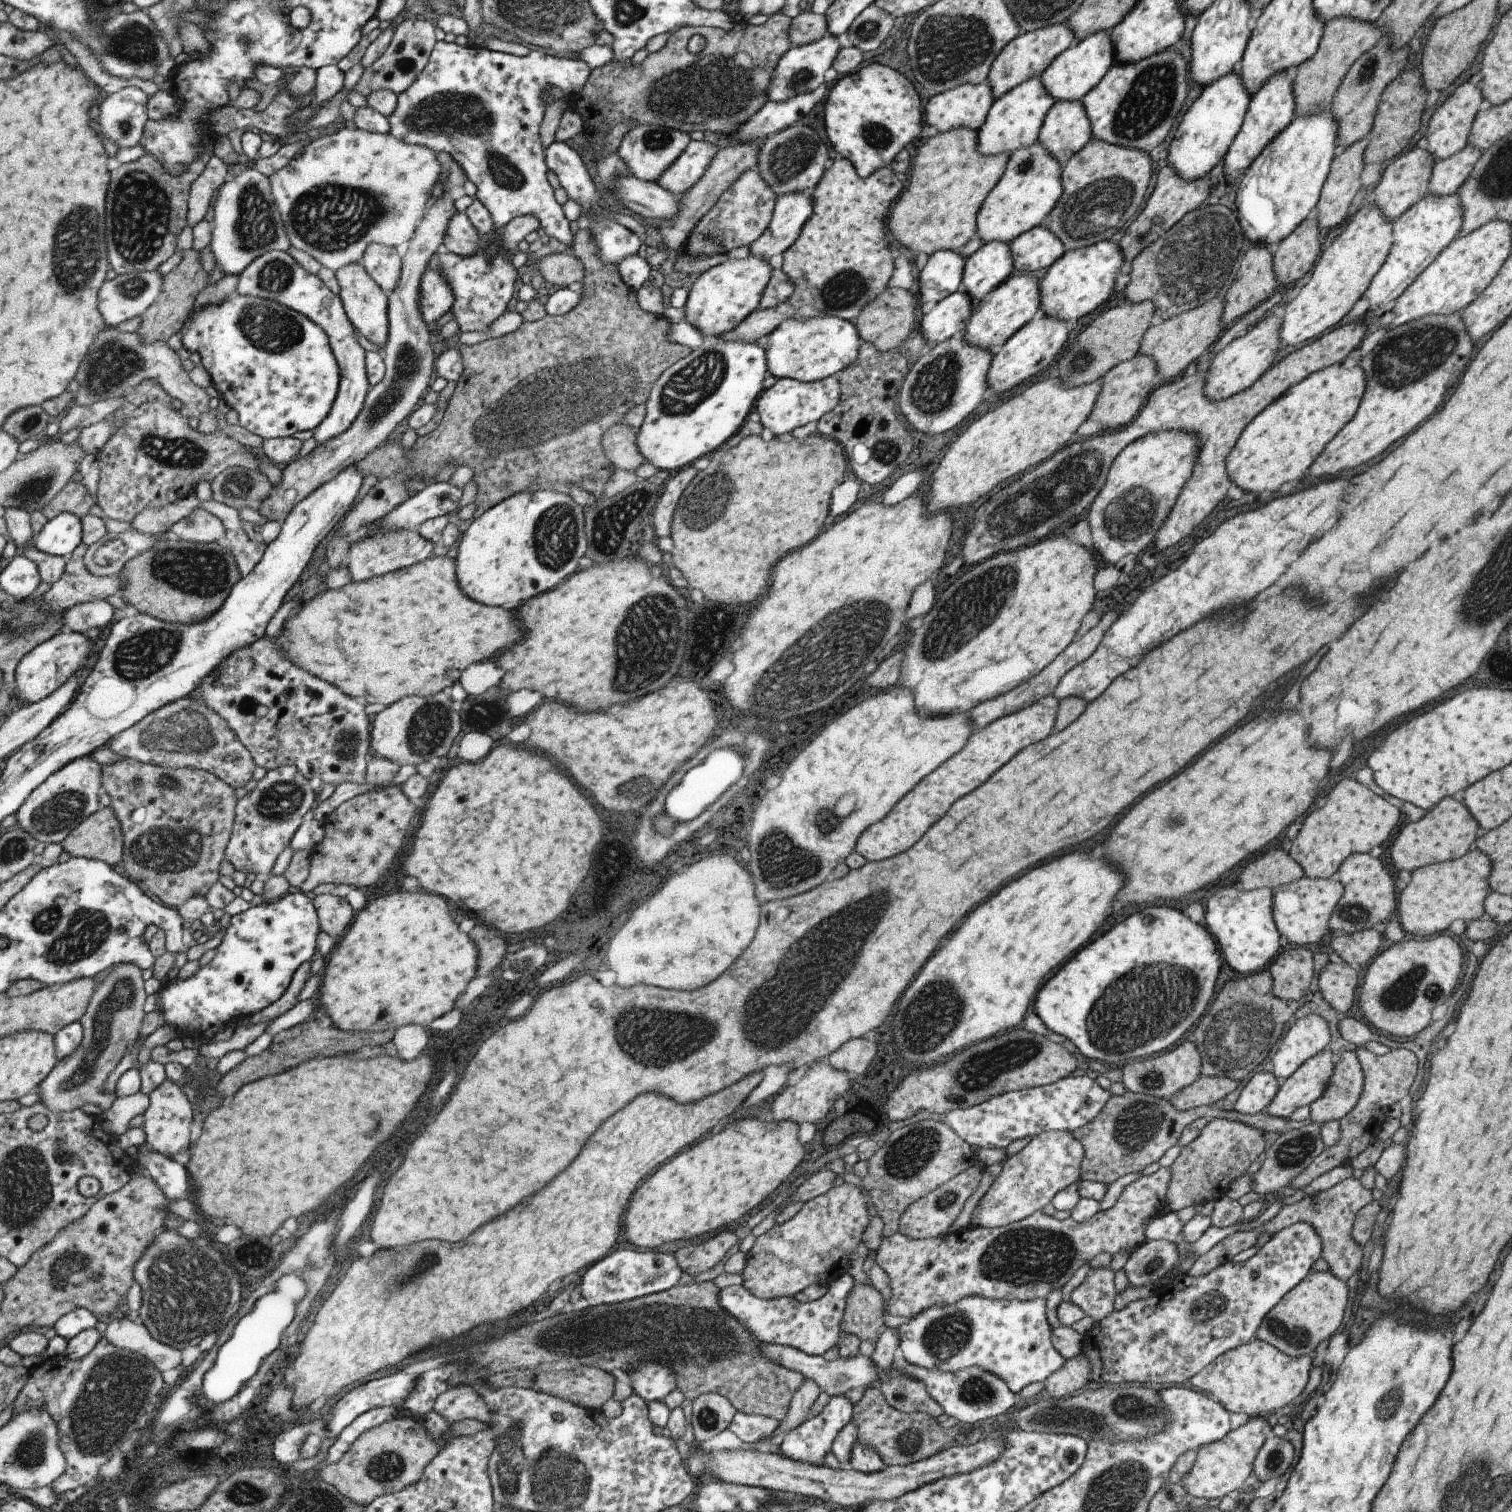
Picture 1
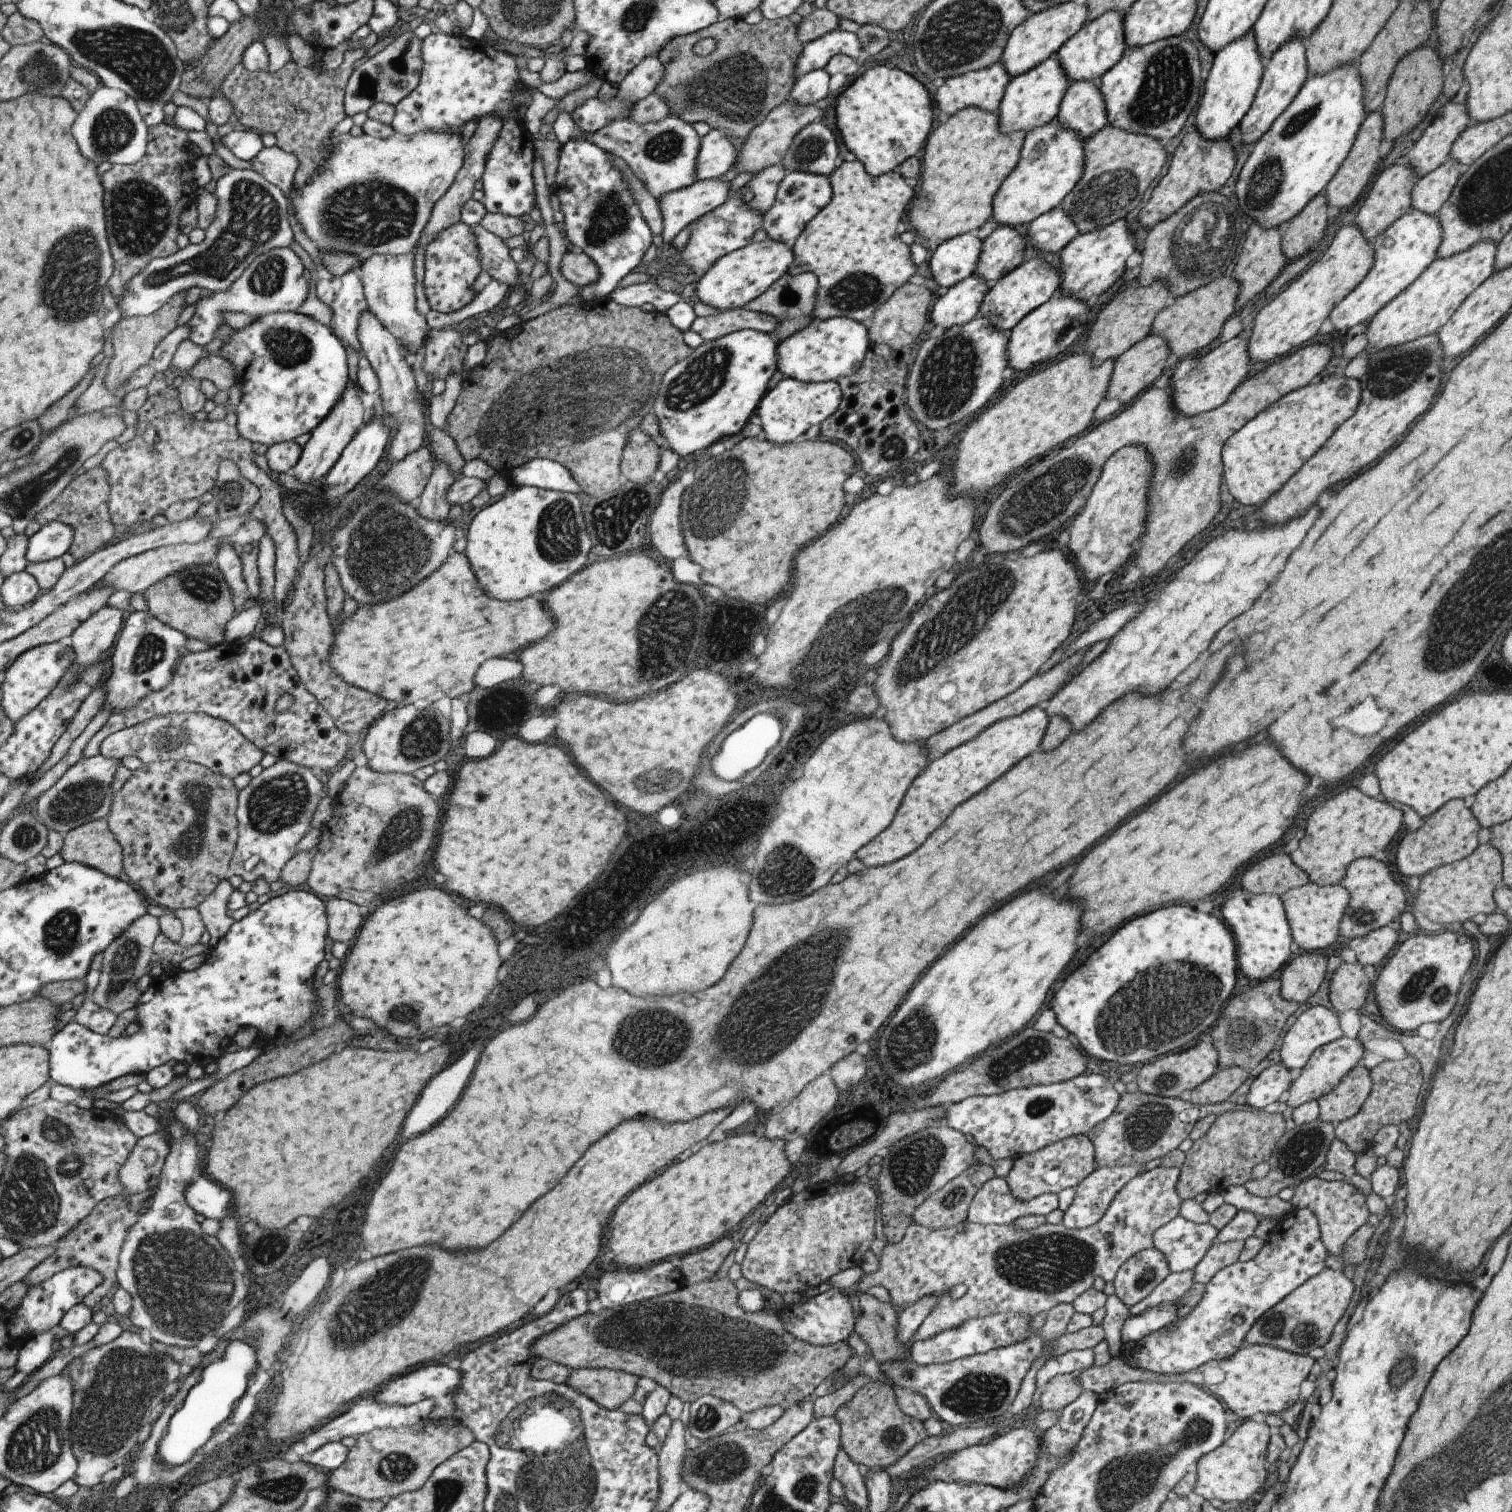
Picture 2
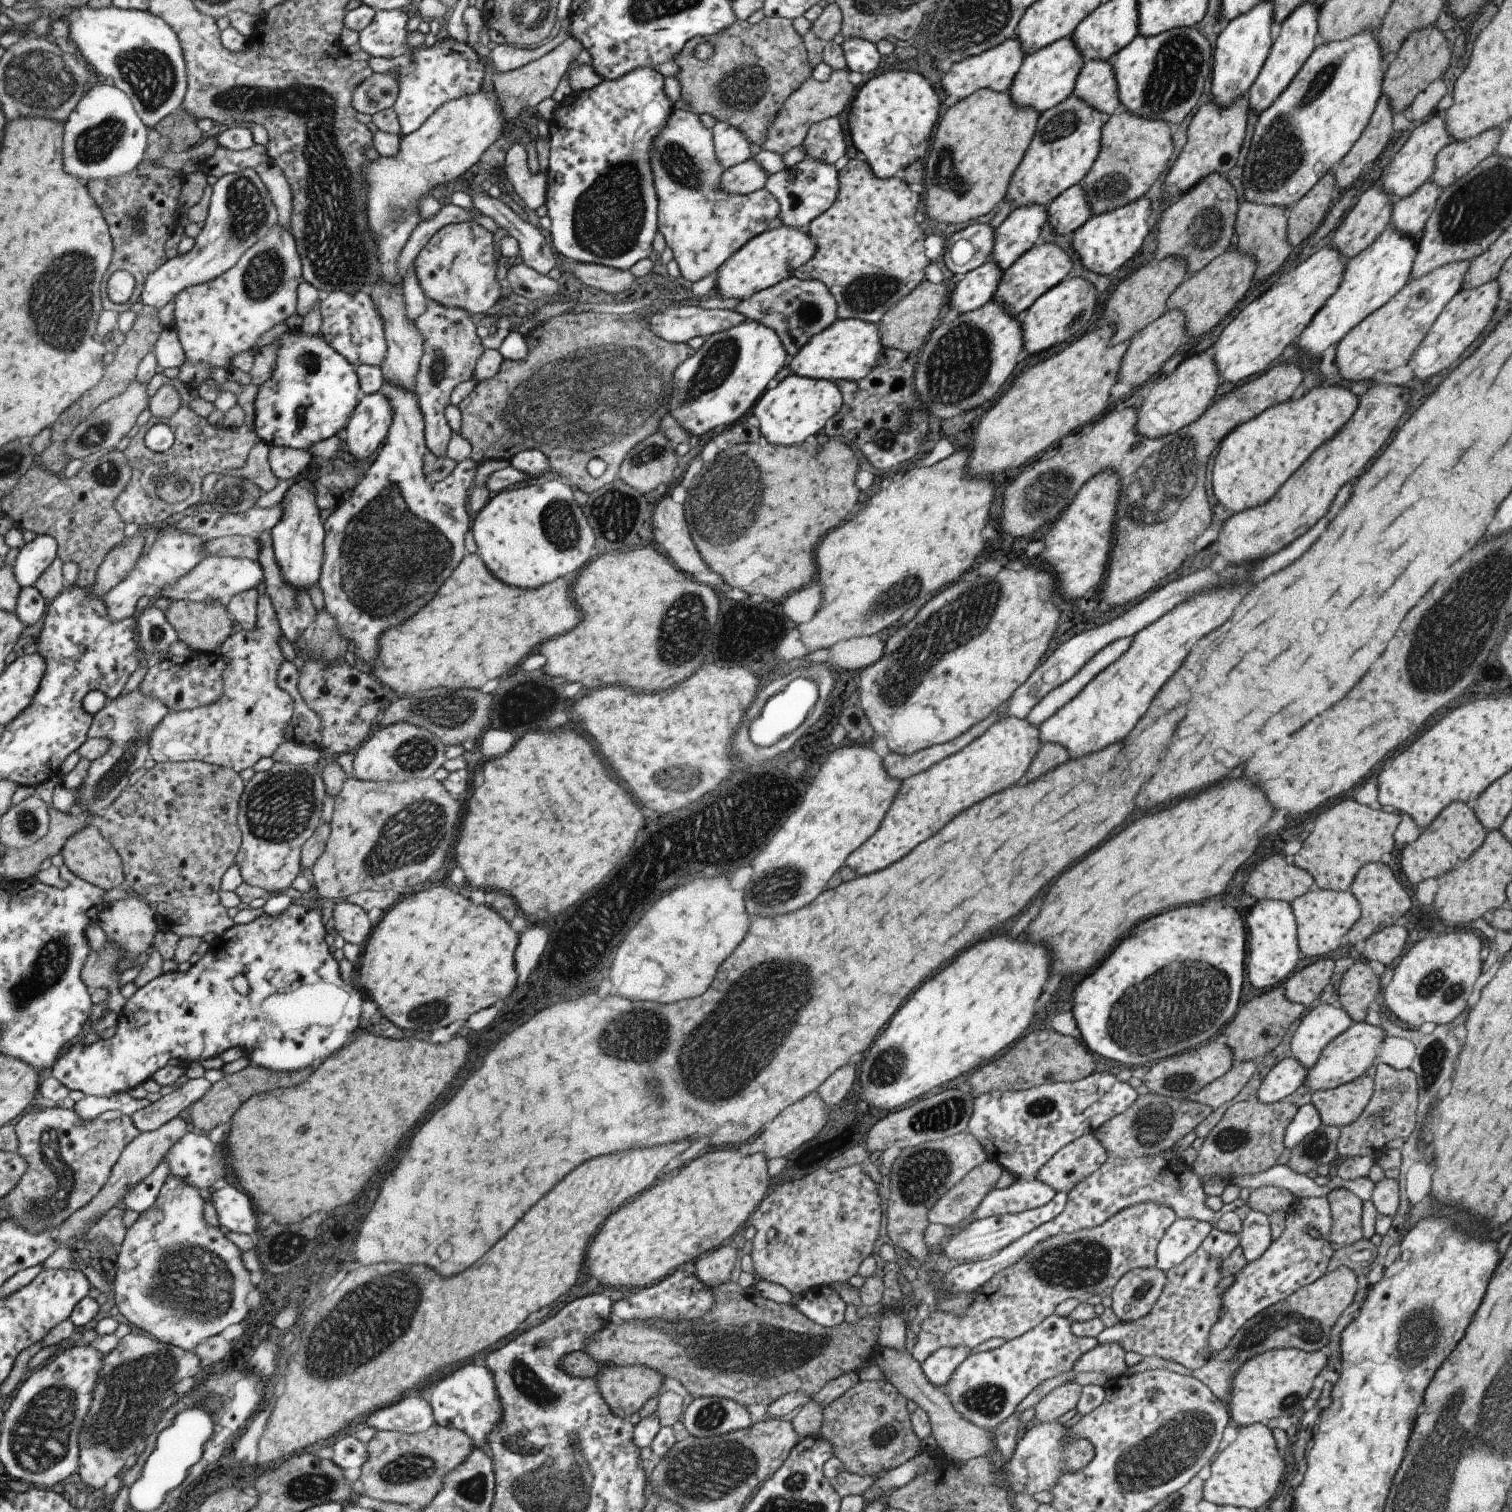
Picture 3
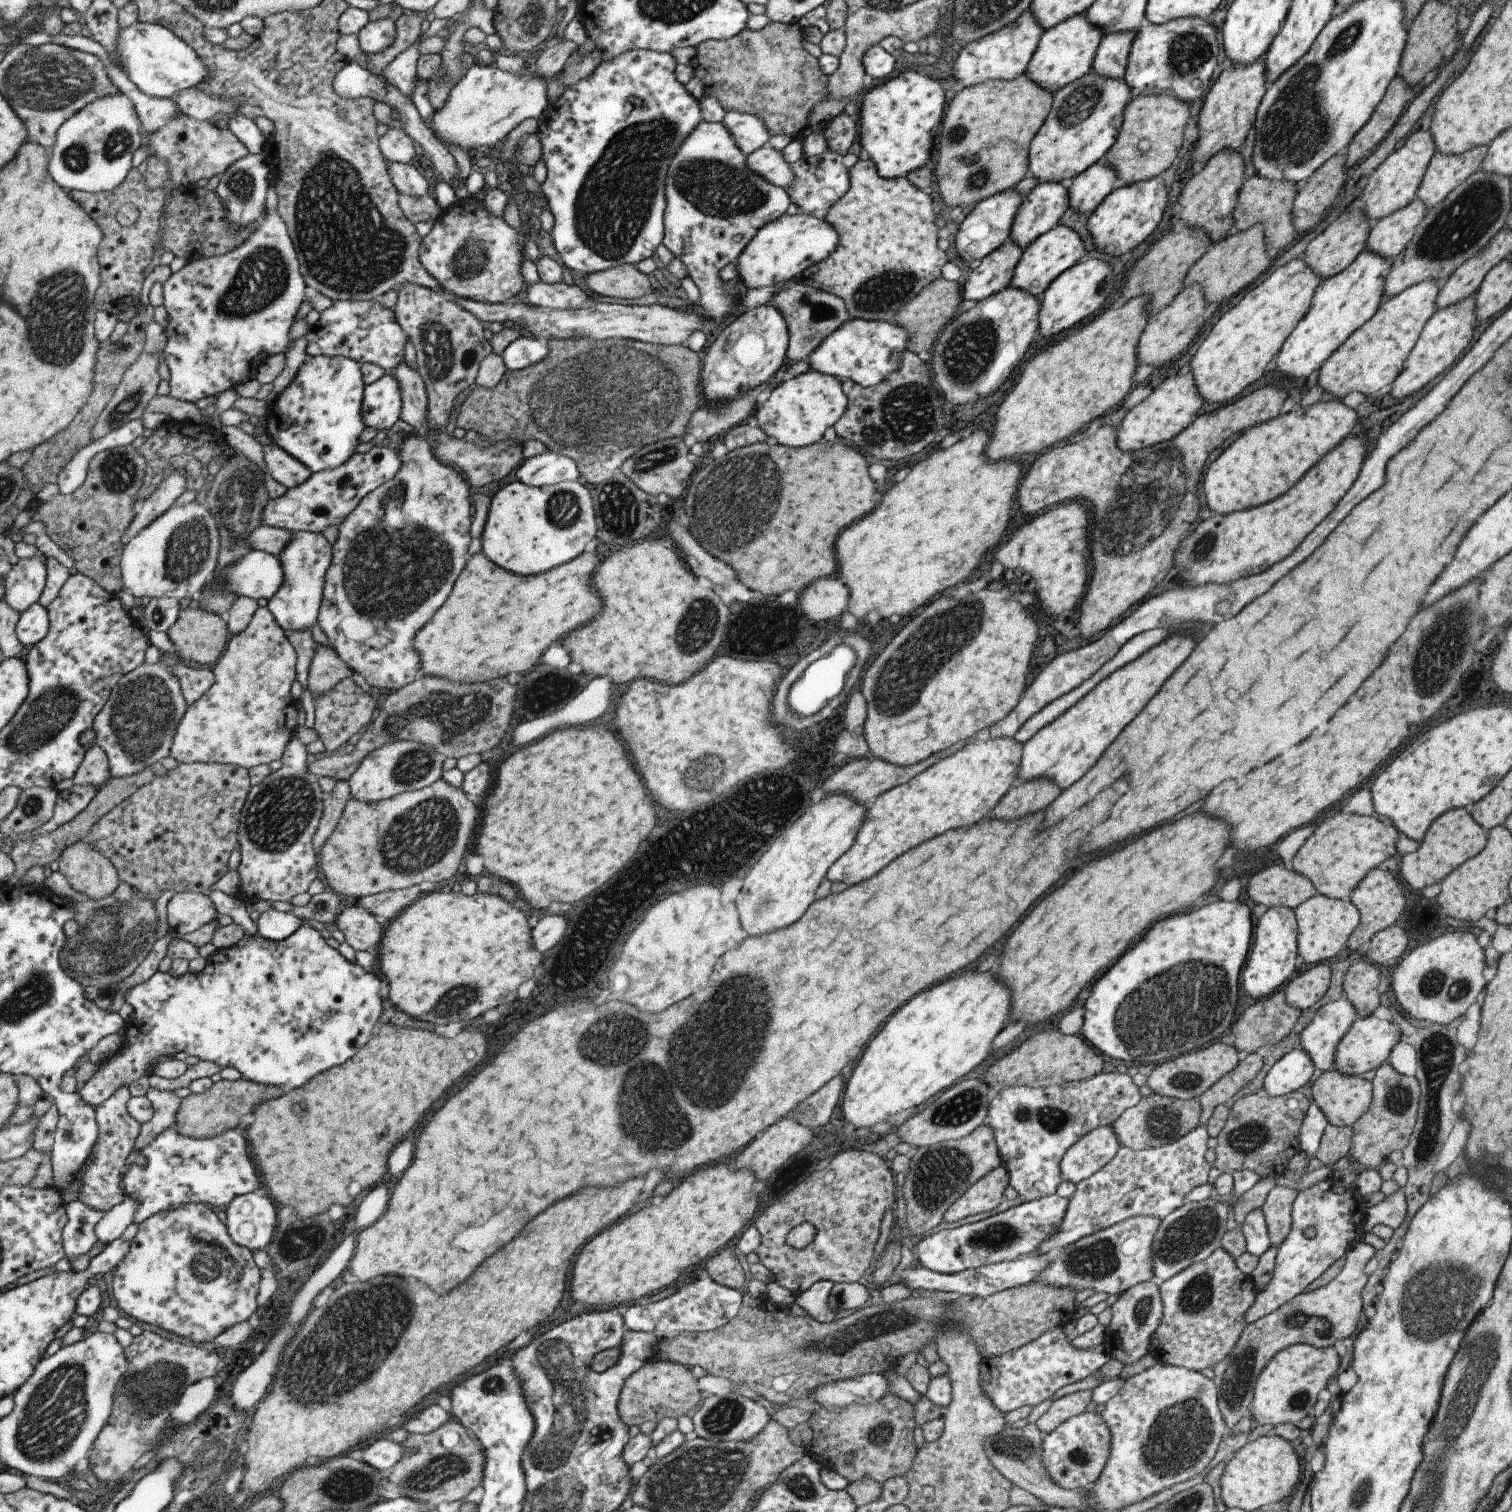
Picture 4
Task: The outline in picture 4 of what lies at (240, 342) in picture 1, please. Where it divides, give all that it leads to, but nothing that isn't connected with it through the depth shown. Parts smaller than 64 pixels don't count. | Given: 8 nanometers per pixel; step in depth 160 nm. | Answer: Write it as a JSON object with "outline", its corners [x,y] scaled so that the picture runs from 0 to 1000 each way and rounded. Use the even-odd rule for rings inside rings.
{"outline":[[[224,235],[204,236],[191,258],[176,274],[178,290],[207,313],[224,310],[235,300],[236,288],[241,280],[241,257],[235,239]]]}

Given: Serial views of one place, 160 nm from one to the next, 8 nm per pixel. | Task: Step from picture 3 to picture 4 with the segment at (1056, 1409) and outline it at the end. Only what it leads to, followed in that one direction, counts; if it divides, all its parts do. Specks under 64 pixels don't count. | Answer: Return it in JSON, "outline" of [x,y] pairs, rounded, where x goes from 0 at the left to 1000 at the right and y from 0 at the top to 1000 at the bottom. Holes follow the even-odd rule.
{"outline":[[[722,919],[702,923],[698,927],[695,927],[695,930],[690,934],[689,937],[686,938],[684,942],[689,949],[692,949],[694,947],[696,947],[704,939],[717,935],[718,931],[720,929],[721,926]]]}

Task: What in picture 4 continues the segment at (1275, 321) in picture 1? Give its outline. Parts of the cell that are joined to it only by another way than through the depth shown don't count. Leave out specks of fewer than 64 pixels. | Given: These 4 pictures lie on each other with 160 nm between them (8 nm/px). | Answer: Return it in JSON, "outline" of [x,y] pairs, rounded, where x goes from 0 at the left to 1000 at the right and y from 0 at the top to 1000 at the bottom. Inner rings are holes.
{"outline":[[[788,246],[778,248],[774,247],[770,253],[761,258],[757,265],[755,265],[744,274],[737,286],[739,297],[741,299],[755,298],[776,290],[788,280],[794,269],[796,265],[790,258]]]}

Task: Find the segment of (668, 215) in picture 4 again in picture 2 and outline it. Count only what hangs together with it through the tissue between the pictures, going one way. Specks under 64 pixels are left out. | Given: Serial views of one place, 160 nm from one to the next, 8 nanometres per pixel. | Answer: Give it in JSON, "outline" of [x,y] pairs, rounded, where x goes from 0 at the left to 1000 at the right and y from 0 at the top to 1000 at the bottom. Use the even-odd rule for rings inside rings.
{"outline":[[[371,74],[365,83],[368,93],[370,96],[384,91],[393,97],[395,96],[397,99],[411,104],[433,132],[440,127],[447,126],[460,120],[463,91],[456,81],[450,80],[448,77],[442,75],[435,80],[425,82],[412,79],[401,82],[393,88],[389,88],[385,87],[376,75]],[[488,126],[481,134],[461,144],[462,146],[458,149],[456,158],[450,168],[454,177],[456,177],[457,180],[465,181],[475,171],[495,161],[498,153],[503,151],[504,143],[490,134],[490,127]]]}

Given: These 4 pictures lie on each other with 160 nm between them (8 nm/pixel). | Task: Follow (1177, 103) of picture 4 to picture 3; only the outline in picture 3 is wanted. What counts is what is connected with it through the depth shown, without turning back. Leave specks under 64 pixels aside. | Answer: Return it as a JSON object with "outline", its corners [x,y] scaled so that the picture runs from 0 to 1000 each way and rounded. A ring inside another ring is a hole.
{"outline":[[[741,72],[728,83],[727,101],[718,117],[713,121],[718,126],[722,142],[728,142],[755,130],[768,116],[776,102],[776,84],[771,79],[761,79]]]}

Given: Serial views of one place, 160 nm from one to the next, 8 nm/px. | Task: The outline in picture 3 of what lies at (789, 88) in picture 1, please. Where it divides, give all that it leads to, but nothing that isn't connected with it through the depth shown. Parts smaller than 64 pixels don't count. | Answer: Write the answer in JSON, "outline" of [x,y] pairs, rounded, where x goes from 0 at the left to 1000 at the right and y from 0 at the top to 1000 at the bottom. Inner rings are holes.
{"outline":[[[554,25],[558,33],[560,45],[568,49],[575,49],[580,45],[581,42],[581,34],[578,29],[568,25]]]}

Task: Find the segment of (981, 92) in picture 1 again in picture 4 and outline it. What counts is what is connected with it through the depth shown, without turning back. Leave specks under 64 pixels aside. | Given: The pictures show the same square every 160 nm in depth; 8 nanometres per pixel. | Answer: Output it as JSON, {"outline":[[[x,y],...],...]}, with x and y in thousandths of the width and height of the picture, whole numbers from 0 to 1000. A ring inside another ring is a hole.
{"outline":[[[679,6],[670,15],[665,16],[663,19],[661,19],[650,25],[642,26],[641,29],[636,31],[634,37],[629,45],[630,52],[638,58],[644,57],[656,52],[671,53],[677,48],[678,44],[681,42],[690,22],[687,13],[685,13],[683,8]]]}

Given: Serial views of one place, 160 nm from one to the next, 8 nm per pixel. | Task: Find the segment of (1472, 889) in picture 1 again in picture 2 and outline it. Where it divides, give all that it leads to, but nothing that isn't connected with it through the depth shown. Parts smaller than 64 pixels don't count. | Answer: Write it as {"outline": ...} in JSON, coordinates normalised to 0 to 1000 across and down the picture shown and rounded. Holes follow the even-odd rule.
{"outline":[[[982,557],[978,558],[972,566],[940,579],[937,592],[931,601],[944,613],[962,614],[969,608],[973,608],[976,604],[984,605],[990,602],[987,591],[993,583],[992,563]]]}

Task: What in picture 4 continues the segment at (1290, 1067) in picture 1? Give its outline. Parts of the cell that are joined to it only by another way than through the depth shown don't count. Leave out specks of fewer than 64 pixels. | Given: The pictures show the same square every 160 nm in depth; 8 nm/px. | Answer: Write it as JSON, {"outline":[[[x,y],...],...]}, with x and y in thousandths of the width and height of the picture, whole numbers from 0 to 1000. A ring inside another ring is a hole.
{"outline":[[[889,660],[884,663],[878,663],[876,665],[874,665],[870,669],[868,675],[866,676],[864,680],[860,683],[860,694],[864,699],[867,701],[870,708],[872,709],[882,708],[882,704],[883,704],[883,693],[886,688],[888,687],[890,683],[892,682],[894,677],[897,674],[895,665],[892,664]]]}

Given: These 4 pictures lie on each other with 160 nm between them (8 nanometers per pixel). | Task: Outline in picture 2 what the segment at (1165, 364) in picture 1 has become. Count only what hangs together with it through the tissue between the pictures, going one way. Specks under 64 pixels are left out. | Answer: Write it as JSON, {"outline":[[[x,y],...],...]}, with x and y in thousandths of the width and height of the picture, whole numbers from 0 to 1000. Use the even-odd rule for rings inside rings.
{"outline":[[[813,181],[806,183],[782,196],[774,198],[773,202],[764,208],[760,221],[769,223],[772,233],[778,235],[778,241],[780,238],[784,238],[784,235],[789,235],[789,233],[792,233],[805,224],[810,212],[818,205],[817,202],[818,194],[819,187]]]}

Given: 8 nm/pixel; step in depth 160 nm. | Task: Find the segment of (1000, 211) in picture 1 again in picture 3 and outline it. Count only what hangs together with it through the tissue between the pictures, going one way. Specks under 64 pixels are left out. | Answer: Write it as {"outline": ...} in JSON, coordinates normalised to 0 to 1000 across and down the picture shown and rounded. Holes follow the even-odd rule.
{"outline":[[[708,62],[701,69],[688,74],[678,103],[670,114],[665,127],[669,138],[679,135],[692,137],[698,130],[713,122],[723,109],[728,97],[728,83],[731,77]]]}

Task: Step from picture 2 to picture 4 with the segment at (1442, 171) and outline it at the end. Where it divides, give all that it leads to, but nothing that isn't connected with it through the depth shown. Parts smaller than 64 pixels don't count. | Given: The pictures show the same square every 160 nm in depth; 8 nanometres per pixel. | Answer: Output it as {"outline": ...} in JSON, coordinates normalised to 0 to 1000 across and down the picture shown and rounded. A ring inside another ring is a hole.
{"outline":[[[935,132],[929,138],[907,147],[901,165],[909,167],[916,172],[924,169],[927,164],[933,159],[937,148],[943,140],[942,136]]]}

